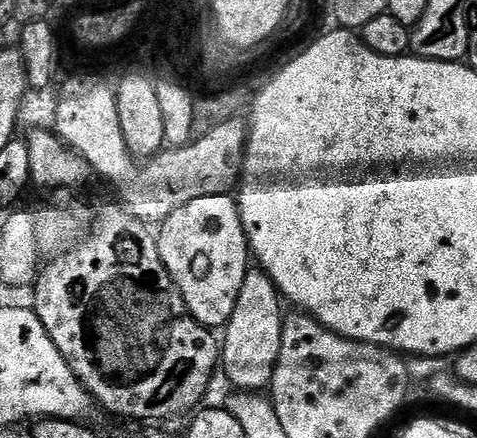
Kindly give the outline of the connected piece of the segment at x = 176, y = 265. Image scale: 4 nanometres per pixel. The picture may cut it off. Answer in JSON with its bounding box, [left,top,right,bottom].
[156,194,251,329]

